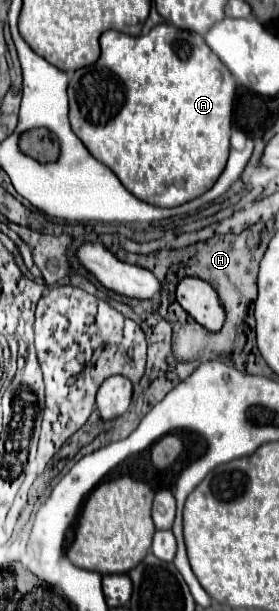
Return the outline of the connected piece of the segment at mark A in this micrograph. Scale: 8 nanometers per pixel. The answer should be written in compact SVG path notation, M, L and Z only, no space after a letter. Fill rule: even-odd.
M160 23L156 25L148 35L126 35L120 31L106 31L100 37L100 47L102 47L102 55L100 59L84 69L74 71L70 85L68 85L68 97L70 97L70 125L72 131L78 135L78 139L86 145L86 149L106 167L110 167L116 177L122 181L122 185L136 195L138 199L156 205L156 207L176 207L176 205L184 205L192 199L196 199L198 195L206 193L218 179L218 175L222 175L222 167L226 167L228 161L228 151L230 151L230 131L232 131L232 105L234 105L234 95L236 95L236 81L230 75L230 71L224 67L224 63L214 55L214 51L210 51L206 47L206 41L202 35L186 31L186 29L178 29L172 23Z

